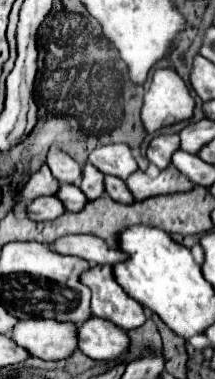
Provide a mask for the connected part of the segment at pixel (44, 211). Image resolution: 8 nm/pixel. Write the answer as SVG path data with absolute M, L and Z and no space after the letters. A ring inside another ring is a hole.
M43 196L43 198L37 198L29 204L27 208L27 216L35 222L47 222L47 220L55 220L59 218L59 214L63 214L65 208L63 204L59 202L57 196Z

